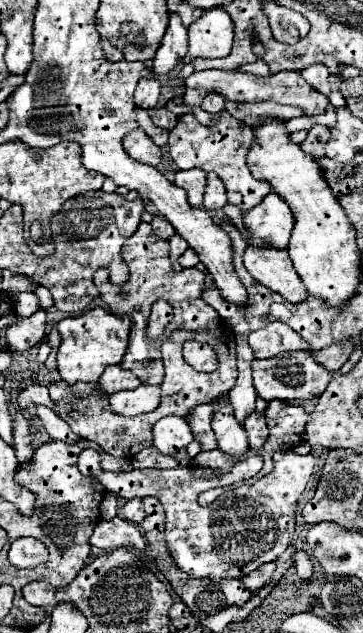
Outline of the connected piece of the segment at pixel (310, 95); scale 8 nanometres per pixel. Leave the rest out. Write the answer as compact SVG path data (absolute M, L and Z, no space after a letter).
M204 70L204 72L194 72L190 78L184 82L186 88L216 88L224 98L232 102L264 102L272 100L278 104L290 104L290 106L300 106L306 110L308 116L322 114L328 106L328 98L314 90L298 72L278 72L274 76L262 78L254 74L242 74L238 70L232 72L222 72L222 70Z

